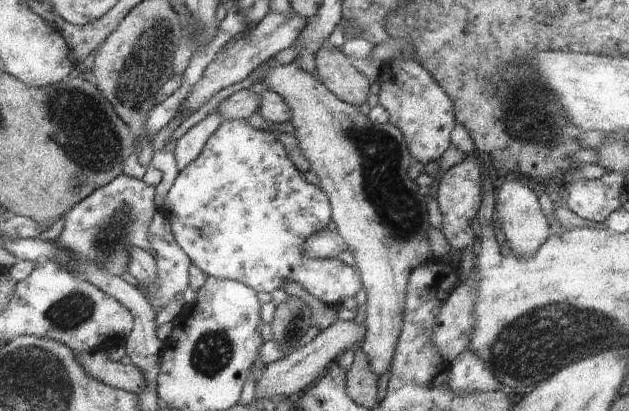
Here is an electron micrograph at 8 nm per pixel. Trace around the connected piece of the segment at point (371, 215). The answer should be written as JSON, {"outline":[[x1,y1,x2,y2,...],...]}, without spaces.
{"outline":[[291,61,289,64,282,66,269,67,263,81,267,87,279,93,286,103,292,108,292,117,290,123,294,125,294,135,300,142,304,155,313,163,312,167,321,179,320,187,329,195,331,204,333,207,333,222,337,226,337,231,342,234,342,237,347,241,348,251,354,255,356,261,356,267,360,271,361,287,364,289,366,297,366,308,364,313,364,341,362,343,362,350,370,359,370,366,372,373,375,373,377,377,380,377,382,373,390,370,392,359,394,359,395,345,398,343,399,333,401,331,401,325,403,321,403,305,406,297,406,285,408,276,411,273,411,269,415,268,420,262,432,258,432,253,426,238,426,229,430,226,427,220,427,211,425,204,424,191,420,189,413,181,408,179,406,175,406,163,410,161,408,157,408,151,406,151,406,138,400,130,388,122,383,124,371,124,366,117,365,109,360,109,356,106,351,106,348,102,345,102,343,98,339,98,335,93,332,93,331,89,328,89,327,85,324,85,317,75,300,69,300,66,296,61]]}

